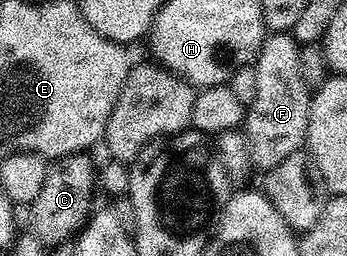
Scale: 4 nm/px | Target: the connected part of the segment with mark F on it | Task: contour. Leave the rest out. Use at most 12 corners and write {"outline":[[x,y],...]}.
{"outline":[[290,33],[264,37],[241,129],[256,171],[304,149],[312,91]]}

